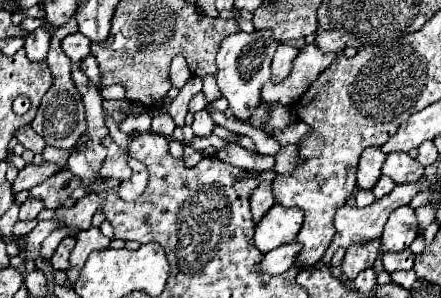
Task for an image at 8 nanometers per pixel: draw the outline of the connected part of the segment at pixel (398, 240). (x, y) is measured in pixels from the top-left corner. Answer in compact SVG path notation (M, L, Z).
M409 205L395 209L385 223L385 229L381 235L381 251L385 253L385 251L407 249L417 237L417 231L419 231L419 223L415 217L415 209Z

